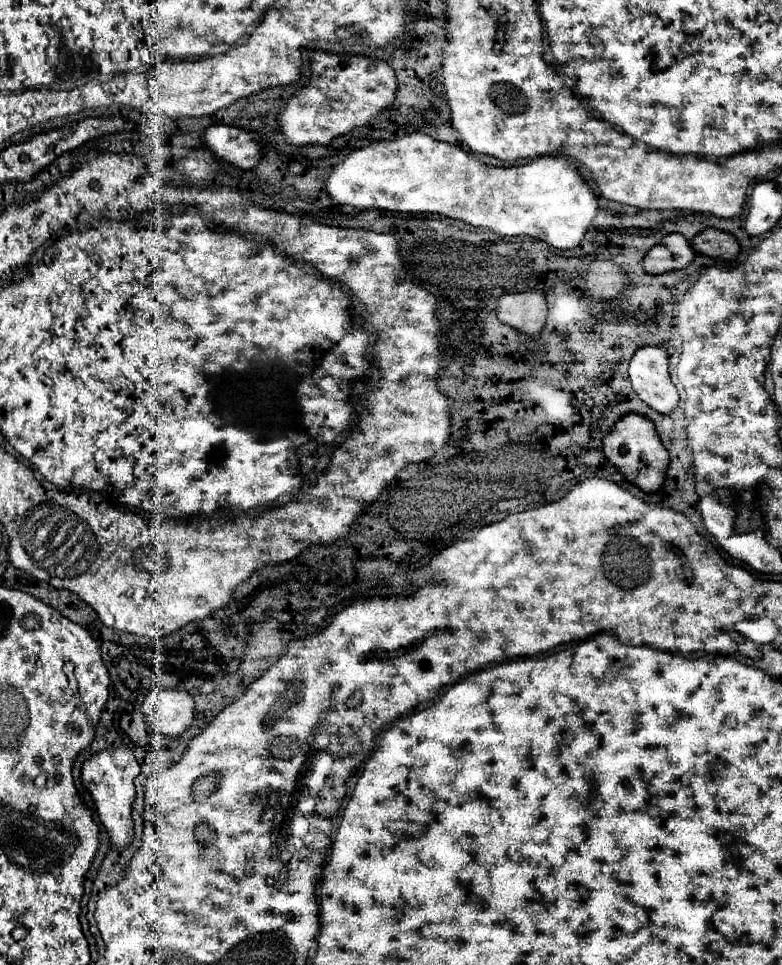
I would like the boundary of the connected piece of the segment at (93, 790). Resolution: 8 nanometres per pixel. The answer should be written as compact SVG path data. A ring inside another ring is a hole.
M127 748L101 750L95 756L91 756L87 762L83 762L83 770L81 770L83 786L89 790L89 794L95 800L99 818L111 836L111 844L119 846L119 848L125 848L133 836L131 802L135 798L133 780L137 774L139 774L139 764L137 764L133 752Z

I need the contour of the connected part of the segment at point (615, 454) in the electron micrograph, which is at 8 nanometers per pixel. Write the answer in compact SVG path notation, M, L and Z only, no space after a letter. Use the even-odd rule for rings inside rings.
M627 414L623 416L613 430L605 436L603 440L603 452L607 456L607 460L631 482L635 484L639 490L643 490L645 494L655 494L661 490L665 476L667 476L667 468L669 468L669 454L663 448L653 422L645 420L643 416L637 414Z

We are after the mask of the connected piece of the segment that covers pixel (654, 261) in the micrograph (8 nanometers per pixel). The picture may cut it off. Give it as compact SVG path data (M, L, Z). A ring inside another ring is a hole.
M669 234L661 244L653 246L645 258L643 268L647 274L665 274L671 270L685 268L695 258L693 248L681 234Z

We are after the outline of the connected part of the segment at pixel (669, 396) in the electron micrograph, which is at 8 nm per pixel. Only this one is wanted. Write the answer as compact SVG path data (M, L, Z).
M643 346L629 364L635 394L653 410L667 414L679 404L679 392L669 376L667 352L659 346Z

